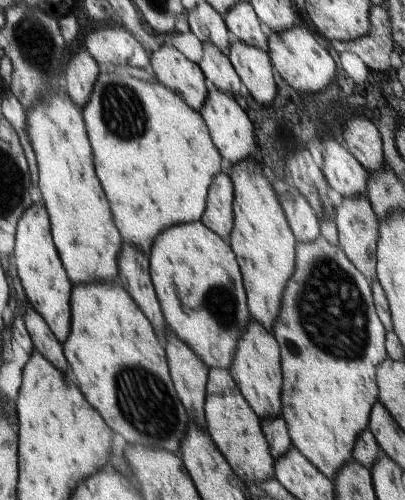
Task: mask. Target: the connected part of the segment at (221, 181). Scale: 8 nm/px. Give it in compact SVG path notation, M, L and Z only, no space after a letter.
M217 174L211 182L207 198L207 208L201 222L229 243L233 230L233 183L228 174Z

